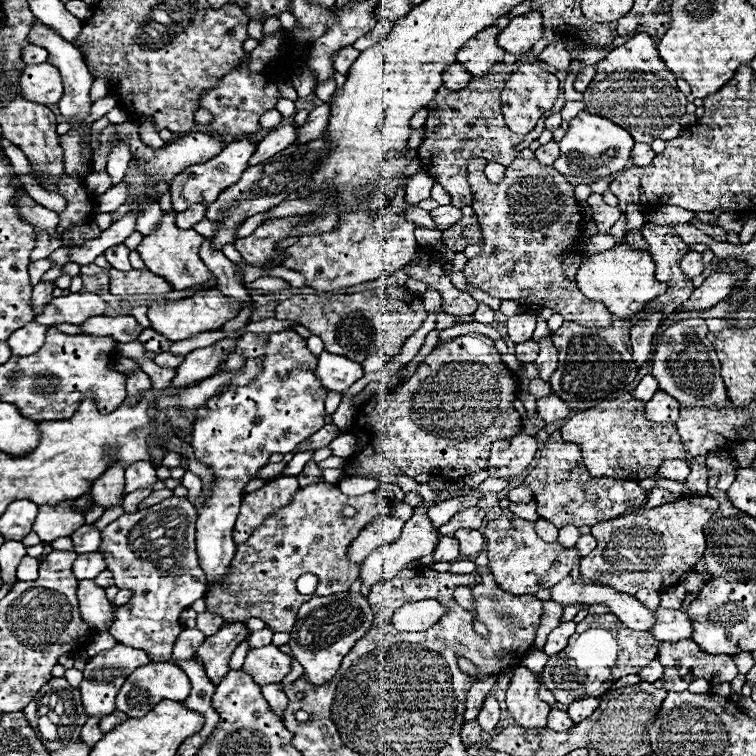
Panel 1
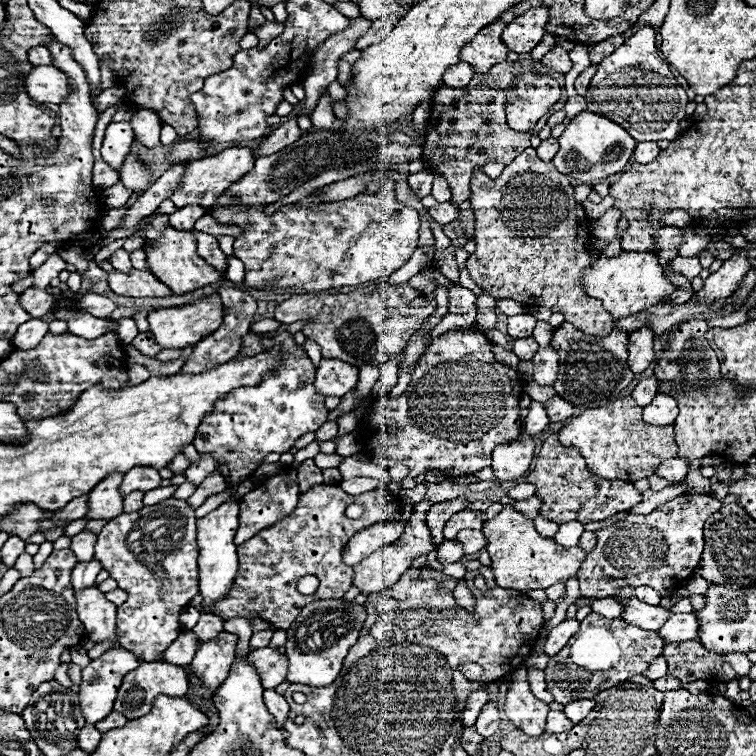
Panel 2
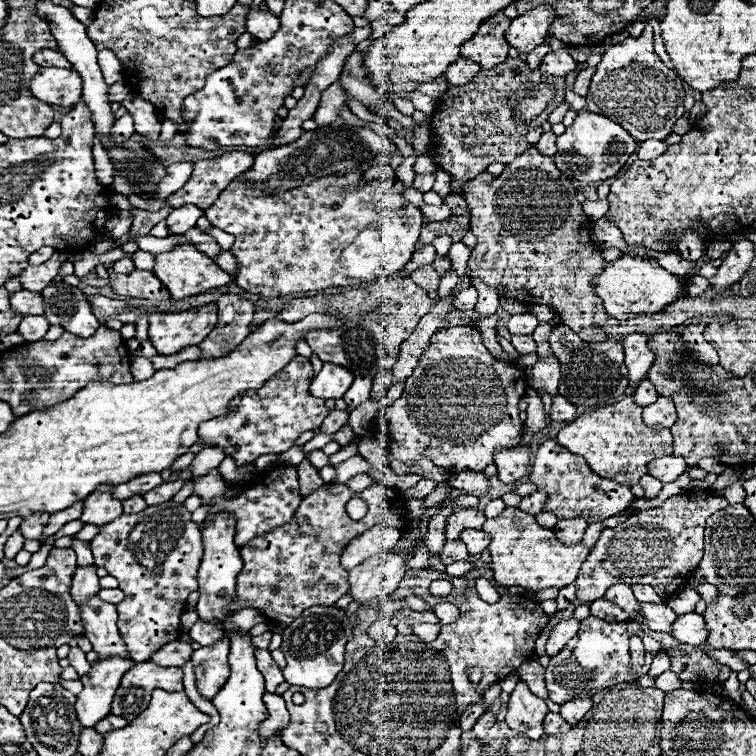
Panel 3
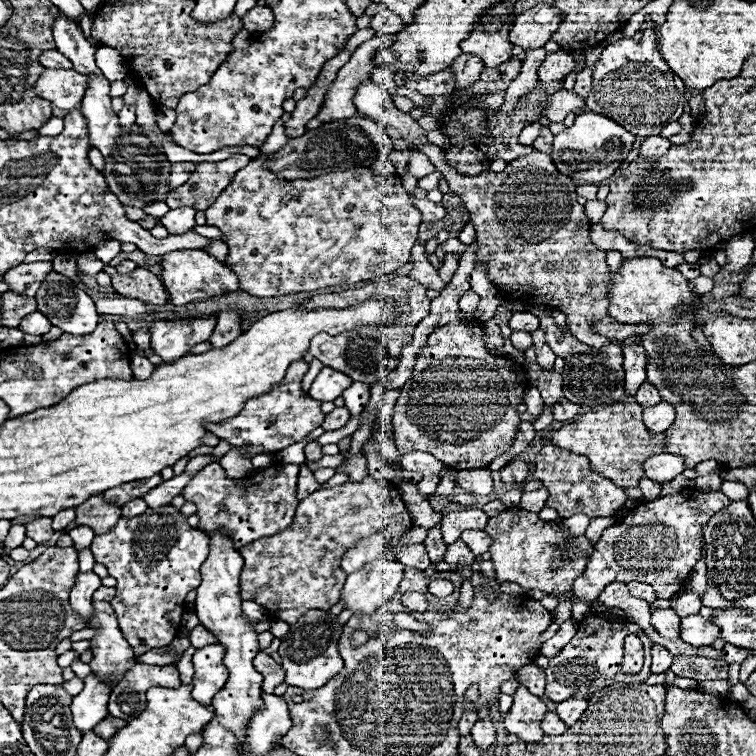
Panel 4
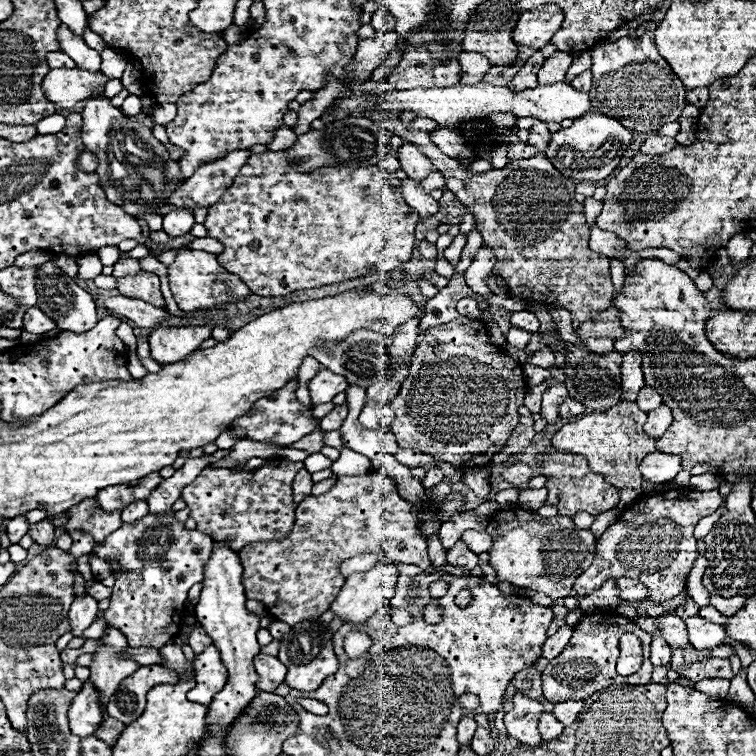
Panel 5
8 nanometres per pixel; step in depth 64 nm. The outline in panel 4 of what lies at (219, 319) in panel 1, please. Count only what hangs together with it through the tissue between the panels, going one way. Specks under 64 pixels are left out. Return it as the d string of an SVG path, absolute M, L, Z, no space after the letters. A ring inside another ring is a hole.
M204 316L194 320L156 320L150 328L152 340L150 348L158 354L164 362L176 362L178 358L186 356L192 346L206 342L214 330L216 318Z

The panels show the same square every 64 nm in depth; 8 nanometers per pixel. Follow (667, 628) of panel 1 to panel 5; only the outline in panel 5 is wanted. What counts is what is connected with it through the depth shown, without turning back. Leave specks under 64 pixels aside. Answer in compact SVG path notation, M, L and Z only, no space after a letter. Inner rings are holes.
M700 616L688 618L686 628L688 628L688 640L696 650L710 650L726 640L726 630L722 624L708 622Z

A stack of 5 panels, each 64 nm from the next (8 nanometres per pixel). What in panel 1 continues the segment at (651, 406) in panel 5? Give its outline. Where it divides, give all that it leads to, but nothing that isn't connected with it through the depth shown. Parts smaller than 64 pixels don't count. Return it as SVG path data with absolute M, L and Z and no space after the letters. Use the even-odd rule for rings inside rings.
M648 374L648 376L644 376L642 382L636 386L636 390L632 392L632 396L638 398L638 400L642 400L642 402L648 402L656 390L658 390L658 382L656 382L656 378L652 378L652 376Z

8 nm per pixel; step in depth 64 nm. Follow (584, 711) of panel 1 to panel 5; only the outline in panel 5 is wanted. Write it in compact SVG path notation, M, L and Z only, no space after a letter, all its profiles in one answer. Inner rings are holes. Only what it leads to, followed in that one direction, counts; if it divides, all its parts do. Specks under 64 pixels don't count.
M568 700L568 702L558 702L554 704L554 716L558 718L558 722L562 722L564 726L570 726L576 716L582 712L584 702L582 700Z

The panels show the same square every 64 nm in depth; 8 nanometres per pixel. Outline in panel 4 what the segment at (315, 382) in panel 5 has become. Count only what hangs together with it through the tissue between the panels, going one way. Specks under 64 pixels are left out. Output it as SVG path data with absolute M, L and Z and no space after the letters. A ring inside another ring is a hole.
M324 366L320 370L320 374L316 376L316 380L310 386L310 398L320 400L320 402L332 402L338 396L342 396L342 392L352 384L352 380L346 374L340 374L328 366Z

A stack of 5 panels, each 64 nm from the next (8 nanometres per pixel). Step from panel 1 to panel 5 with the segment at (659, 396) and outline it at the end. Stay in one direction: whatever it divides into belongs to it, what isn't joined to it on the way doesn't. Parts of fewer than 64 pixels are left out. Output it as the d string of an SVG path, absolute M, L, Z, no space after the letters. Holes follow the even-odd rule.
M660 406L652 412L648 412L648 422L644 424L644 432L650 436L650 438L660 438L668 426L672 424L672 412L668 406Z

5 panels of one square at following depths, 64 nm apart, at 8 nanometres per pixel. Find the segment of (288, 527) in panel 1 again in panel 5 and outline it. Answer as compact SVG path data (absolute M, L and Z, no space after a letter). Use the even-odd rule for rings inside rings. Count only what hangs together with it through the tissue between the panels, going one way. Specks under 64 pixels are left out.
M378 469L364 476L340 476L328 492L320 496L308 496L298 504L296 524L292 528L292 534L284 538L284 542L256 542L252 546L244 546L244 550L238 552L240 562L244 566L242 584L246 598L262 602L274 618L296 626L304 620L318 618L330 608L330 602L336 598L344 584L338 566L356 554L382 554L388 556L388 560L394 564L408 562L426 570L430 568L430 558L426 550L428 542L422 536L418 514L420 512L414 510L414 504L410 504L398 494L392 478L388 478Z

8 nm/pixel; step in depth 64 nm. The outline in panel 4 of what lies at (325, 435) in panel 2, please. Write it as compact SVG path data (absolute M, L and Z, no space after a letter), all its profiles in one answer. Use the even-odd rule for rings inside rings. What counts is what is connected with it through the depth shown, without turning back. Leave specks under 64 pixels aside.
M344 406L342 408L334 408L330 414L326 414L326 420L324 420L322 428L324 430L338 430L348 422L348 418L350 418L350 414L348 414L348 410Z

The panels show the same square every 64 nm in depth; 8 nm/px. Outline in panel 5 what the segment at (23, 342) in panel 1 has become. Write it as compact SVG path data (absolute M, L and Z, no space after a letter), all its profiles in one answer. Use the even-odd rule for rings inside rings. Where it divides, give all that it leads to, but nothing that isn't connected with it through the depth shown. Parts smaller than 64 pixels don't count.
M30 308L26 314L24 314L24 330L30 332L30 334L44 334L48 330L56 328L56 324L40 310L40 308Z

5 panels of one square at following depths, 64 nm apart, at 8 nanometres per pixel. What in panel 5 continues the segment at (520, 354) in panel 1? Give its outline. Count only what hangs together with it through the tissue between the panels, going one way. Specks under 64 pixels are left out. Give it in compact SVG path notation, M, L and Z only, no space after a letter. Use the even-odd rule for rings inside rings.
M510 326L508 334L506 334L508 344L510 344L510 346L516 346L516 348L526 348L530 336L532 336L530 332L526 332L526 330L518 330L518 328L514 328L514 326Z

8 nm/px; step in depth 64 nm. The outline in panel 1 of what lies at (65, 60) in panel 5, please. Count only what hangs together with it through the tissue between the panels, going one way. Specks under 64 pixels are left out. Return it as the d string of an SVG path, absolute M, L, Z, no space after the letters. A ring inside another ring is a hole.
M26 46L24 48L24 62L26 64L40 64L40 62L46 62L48 60L48 52L40 46Z

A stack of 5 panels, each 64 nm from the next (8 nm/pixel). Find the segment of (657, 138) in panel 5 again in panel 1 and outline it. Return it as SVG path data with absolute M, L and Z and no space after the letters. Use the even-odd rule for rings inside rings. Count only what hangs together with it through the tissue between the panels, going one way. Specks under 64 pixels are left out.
M638 142L632 150L632 156L630 156L630 164L634 166L648 166L648 162L652 162L652 158L656 156L656 152L652 150L650 144L644 144L644 142Z

